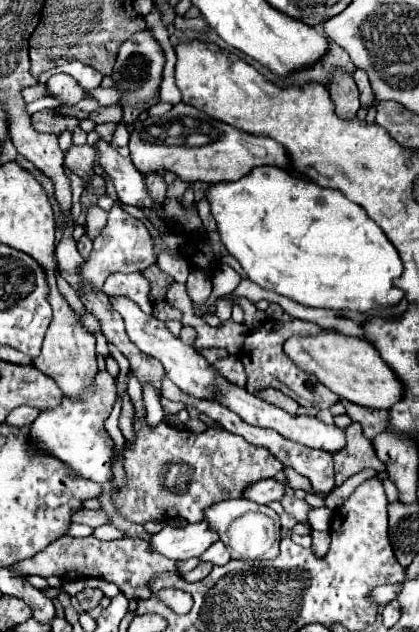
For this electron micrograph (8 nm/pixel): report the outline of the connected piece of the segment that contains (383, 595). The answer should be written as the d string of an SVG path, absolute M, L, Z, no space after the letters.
M397 583L397 585L383 585L383 587L377 587L377 589L373 591L373 599L377 601L379 607L383 607L385 603L389 603L389 601L395 599L397 591L401 591L401 585L399 585L399 583Z

